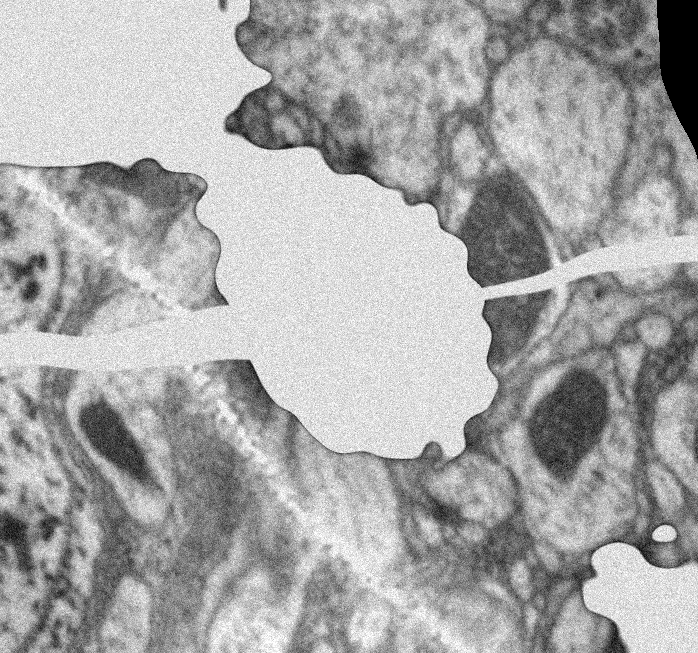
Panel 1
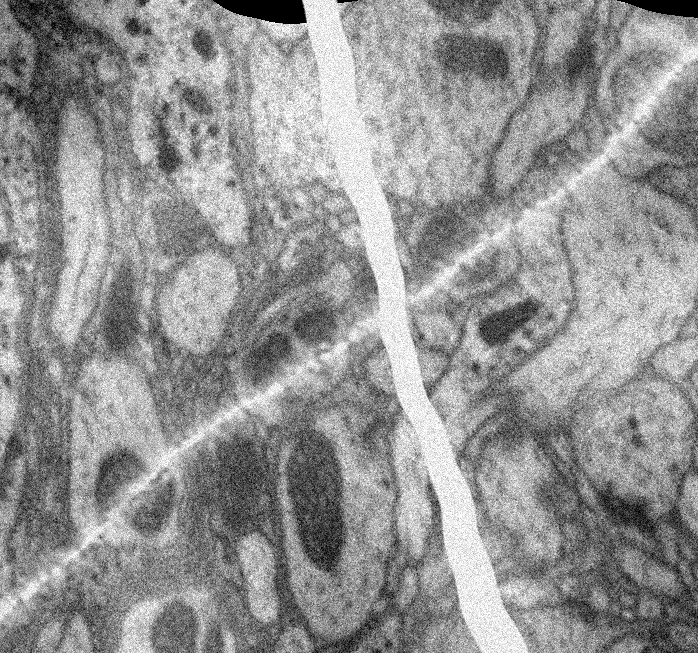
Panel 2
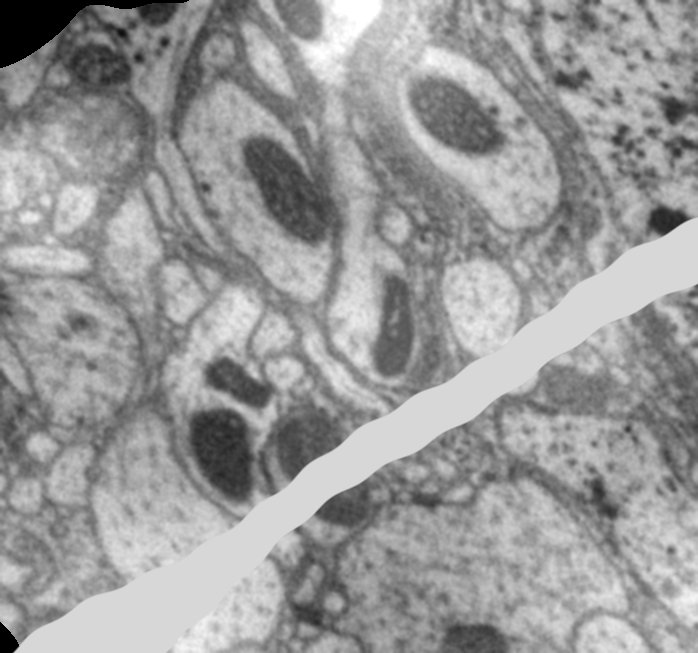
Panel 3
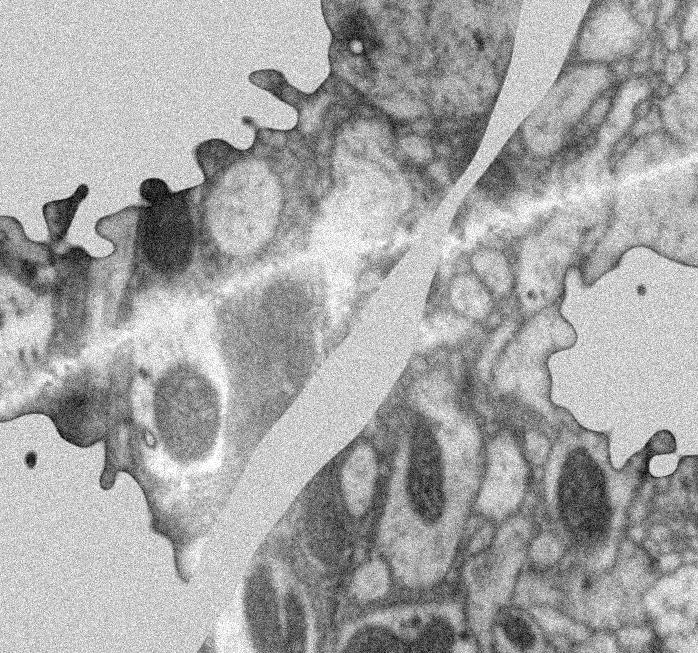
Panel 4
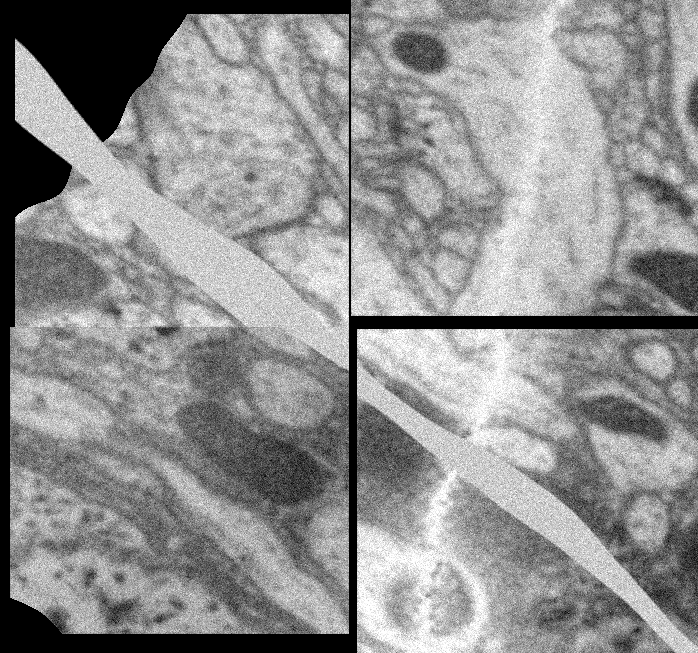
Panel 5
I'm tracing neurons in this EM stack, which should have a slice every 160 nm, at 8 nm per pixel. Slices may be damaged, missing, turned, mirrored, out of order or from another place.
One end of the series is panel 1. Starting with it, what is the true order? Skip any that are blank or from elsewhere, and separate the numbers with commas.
1, 3, 2, 4, 5

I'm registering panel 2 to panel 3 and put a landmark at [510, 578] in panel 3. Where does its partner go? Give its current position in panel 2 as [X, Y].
[363, 85]

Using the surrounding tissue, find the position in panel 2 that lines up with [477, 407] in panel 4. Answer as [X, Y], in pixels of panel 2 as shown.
[377, 480]

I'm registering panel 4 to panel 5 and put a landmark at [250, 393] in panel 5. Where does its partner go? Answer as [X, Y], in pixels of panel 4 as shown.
[219, 183]

